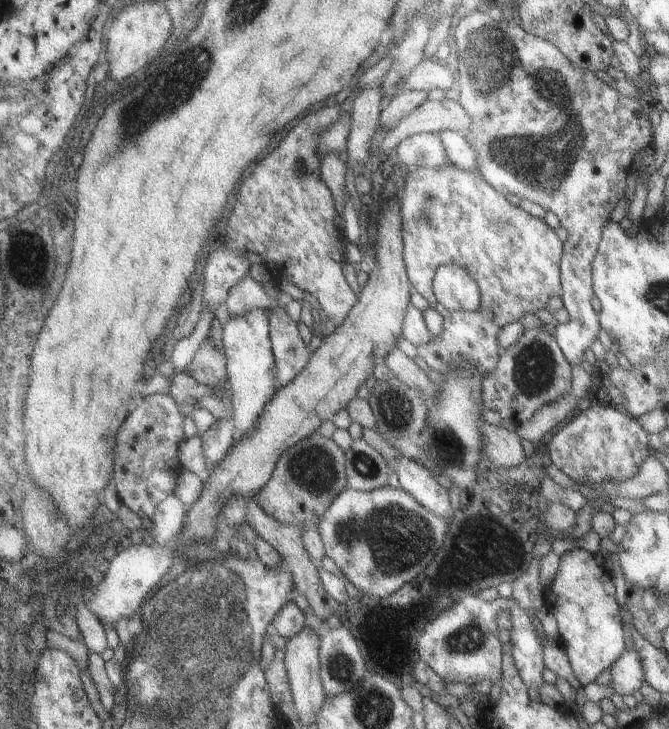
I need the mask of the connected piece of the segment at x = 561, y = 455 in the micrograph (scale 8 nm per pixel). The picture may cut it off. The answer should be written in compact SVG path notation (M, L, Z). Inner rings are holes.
M608 401L578 410L558 432L551 435L547 459L573 481L598 483L606 479L625 481L638 473L643 459L651 452L648 433L637 419Z

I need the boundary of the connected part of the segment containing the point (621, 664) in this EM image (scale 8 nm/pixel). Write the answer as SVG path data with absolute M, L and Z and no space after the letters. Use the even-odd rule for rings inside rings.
M633 648L629 651L624 650L610 668L610 686L613 692L625 696L625 694L631 694L641 686L640 658Z

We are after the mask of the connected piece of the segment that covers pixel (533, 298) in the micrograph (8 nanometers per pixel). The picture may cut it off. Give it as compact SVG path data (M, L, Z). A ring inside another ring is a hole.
M447 162L438 169L429 167L410 168L400 184L398 215L400 216L400 241L404 269L410 290L421 294L429 309L442 317L442 329L434 341L416 348L419 363L427 369L443 375L450 363L468 363L481 377L495 368L502 350L497 345L497 332L509 322L519 321L523 314L546 309L551 296L560 296L560 274L558 262L562 253L562 242L553 229L542 219L531 217L519 206L511 205L505 197L491 188L477 173L470 173ZM441 265L459 265L476 281L478 305L474 311L450 311L443 308L433 296L431 281L435 269Z

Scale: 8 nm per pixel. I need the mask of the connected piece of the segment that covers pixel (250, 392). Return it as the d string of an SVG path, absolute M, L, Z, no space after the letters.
M249 309L239 316L229 317L222 328L222 347L225 357L226 387L231 393L233 409L233 440L250 433L255 419L274 396L274 360L268 337L268 318L263 309Z

